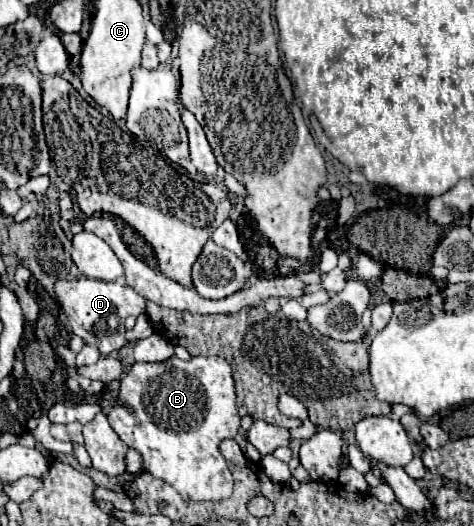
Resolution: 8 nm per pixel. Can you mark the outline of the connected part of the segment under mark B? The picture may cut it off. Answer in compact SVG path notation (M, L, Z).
M171 357L163 363L135 363L121 379L121 391L119 391L119 405L113 407L113 411L107 415L109 417L109 423L111 427L115 429L115 433L133 449L137 449L141 455L143 455L143 469L153 473L155 477L163 479L165 483L169 483L171 487L175 487L179 491L179 495L185 499L185 501L223 501L227 497L231 497L233 493L233 477L231 477L231 471L225 463L225 459L219 455L219 443L223 439L229 439L229 437L235 437L237 431L239 431L239 413L237 413L237 407L235 407L235 383L233 383L233 373L231 373L231 367L225 359L221 357L193 357L191 361L181 361L177 357Z

